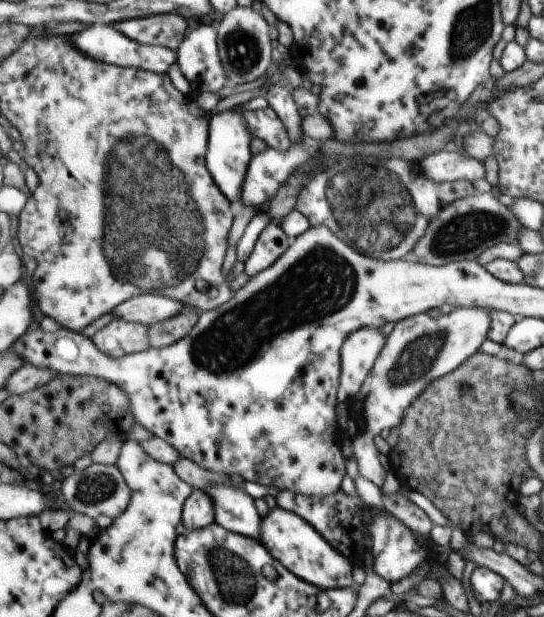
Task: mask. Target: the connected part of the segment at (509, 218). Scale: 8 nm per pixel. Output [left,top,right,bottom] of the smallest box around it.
[412,193,520,266]

